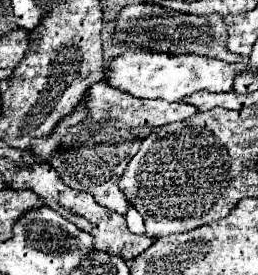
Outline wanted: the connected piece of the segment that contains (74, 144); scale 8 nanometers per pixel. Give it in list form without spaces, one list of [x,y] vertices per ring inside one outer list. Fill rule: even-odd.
[[[105,81],[93,83],[89,87],[85,107],[89,111],[89,117],[75,125],[75,129],[69,129],[65,139],[61,139],[63,149],[59,149],[59,155],[51,157],[49,163],[67,187],[89,191],[99,205],[109,207],[125,217],[129,205],[127,199],[121,195],[117,183],[131,157],[139,151],[141,141],[151,133],[151,129],[173,121],[183,121],[197,111],[195,107],[185,103],[135,99],[125,91],[115,91],[113,87],[107,87]]]

